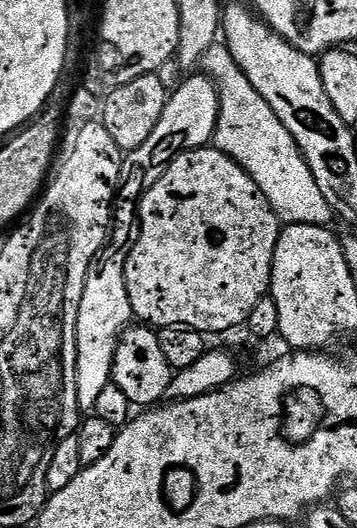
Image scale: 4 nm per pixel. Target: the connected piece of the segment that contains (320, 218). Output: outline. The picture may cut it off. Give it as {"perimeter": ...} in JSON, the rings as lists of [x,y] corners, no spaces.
{"perimeter":[[[227,46],[211,47],[204,57],[203,74],[216,84],[220,94],[220,112],[214,146],[216,150],[226,153],[262,189],[266,201],[276,210],[281,224],[301,223],[302,225],[331,224],[334,216],[326,197],[322,197],[322,189],[318,189],[318,181],[314,181],[314,173],[310,173],[310,165],[306,165],[304,154],[298,149],[292,134],[278,121],[278,113],[270,109],[266,101],[262,101],[262,93],[250,85],[244,70],[234,61]]]}

